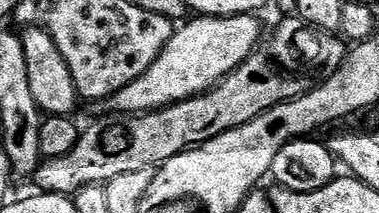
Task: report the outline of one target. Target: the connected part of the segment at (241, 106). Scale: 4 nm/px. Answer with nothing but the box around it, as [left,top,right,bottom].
[33,16,348,196]

